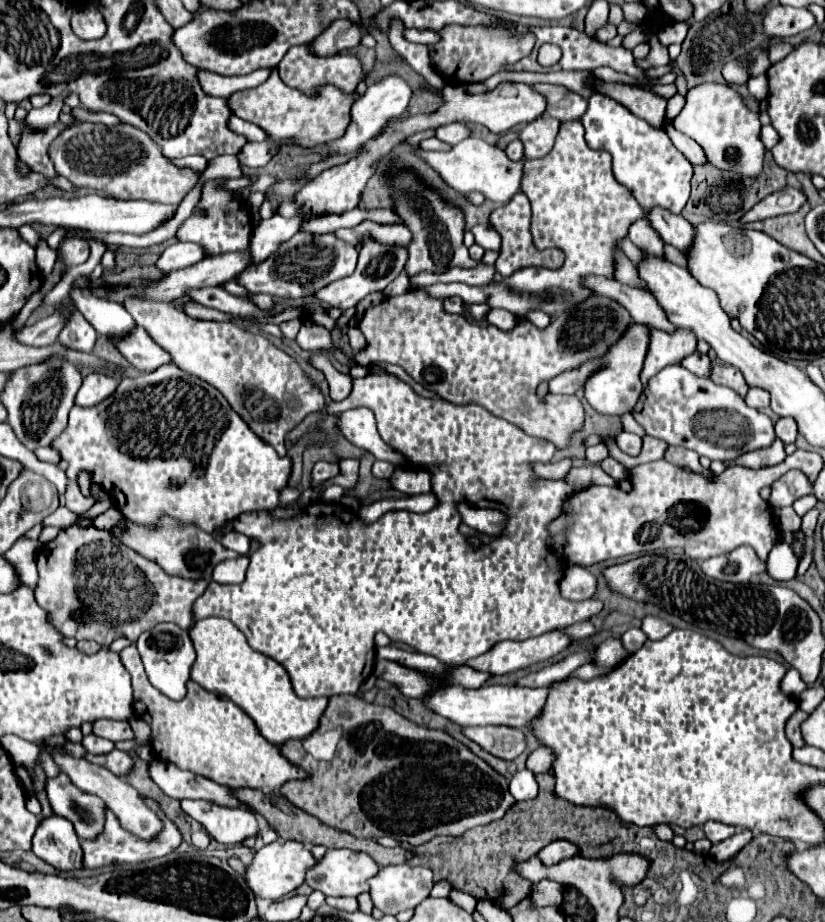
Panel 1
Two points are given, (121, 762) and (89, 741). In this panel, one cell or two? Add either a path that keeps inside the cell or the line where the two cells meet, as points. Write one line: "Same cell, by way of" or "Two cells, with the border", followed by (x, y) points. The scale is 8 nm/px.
Two cells, with the border (87, 753), (104, 755), (108, 754), (108, 752), (112, 752), (112, 750), (115, 749)

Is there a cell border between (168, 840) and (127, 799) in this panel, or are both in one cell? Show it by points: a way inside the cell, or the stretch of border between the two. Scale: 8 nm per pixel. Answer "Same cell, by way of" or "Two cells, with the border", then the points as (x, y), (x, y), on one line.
Two cells, with the border (136, 836), (142, 840), (152, 840), (153, 837), (161, 834), (163, 830), (160, 817), (145, 803), (145, 798)

